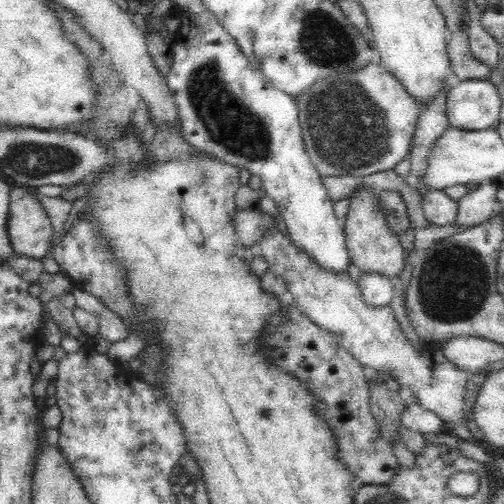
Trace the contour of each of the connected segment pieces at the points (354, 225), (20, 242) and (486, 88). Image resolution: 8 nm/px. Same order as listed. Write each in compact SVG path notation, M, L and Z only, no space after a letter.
M360 187L350 194L349 204L350 209L343 228L351 264L354 264L362 273L378 274L396 280L405 268L404 248L399 238L388 227L384 214L380 212L377 194L371 188Z
M10 188L8 235L15 254L41 261L51 252L53 227L29 188Z
M487 78L455 81L446 98L449 126L480 130L496 126L499 120L500 95Z

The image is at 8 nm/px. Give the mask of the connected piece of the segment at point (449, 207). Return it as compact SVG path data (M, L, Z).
M432 189L426 191L421 198L421 204L424 215L430 224L438 226L455 224L458 204L444 191Z

